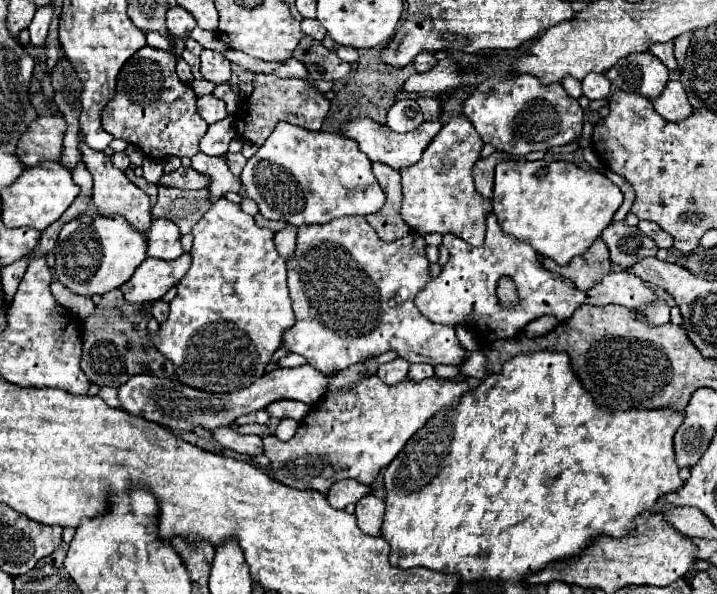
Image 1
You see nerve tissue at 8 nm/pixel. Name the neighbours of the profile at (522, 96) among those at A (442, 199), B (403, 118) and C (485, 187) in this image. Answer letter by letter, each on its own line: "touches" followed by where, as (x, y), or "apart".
A: touches (475, 129)
B: apart
C: touches (503, 152)

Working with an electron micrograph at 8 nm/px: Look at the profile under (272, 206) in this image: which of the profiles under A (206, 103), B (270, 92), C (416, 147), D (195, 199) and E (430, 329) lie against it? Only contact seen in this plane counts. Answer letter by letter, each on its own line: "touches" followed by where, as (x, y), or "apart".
A: apart
B: touches (291, 124)
C: touches (358, 146)
D: apart
E: touches (314, 223)

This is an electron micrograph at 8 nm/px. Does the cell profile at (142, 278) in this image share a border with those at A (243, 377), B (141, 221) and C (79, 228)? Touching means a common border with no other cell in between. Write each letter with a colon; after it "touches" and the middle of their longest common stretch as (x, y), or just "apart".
A: touches (187, 270)
B: apart
C: touches (134, 272)

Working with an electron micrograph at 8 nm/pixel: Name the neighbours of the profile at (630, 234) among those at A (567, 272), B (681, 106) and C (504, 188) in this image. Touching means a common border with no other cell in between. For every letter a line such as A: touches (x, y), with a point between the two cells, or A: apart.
A: touches (608, 252)
B: apart
C: touches (604, 228)

